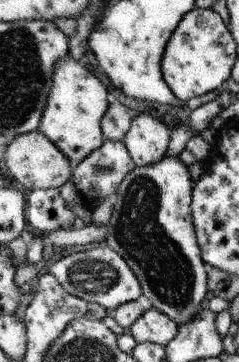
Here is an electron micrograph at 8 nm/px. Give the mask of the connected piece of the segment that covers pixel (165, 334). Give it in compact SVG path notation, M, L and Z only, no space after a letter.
M151 307L133 322L128 331L136 343L157 343L165 346L177 336L177 324L166 313Z

